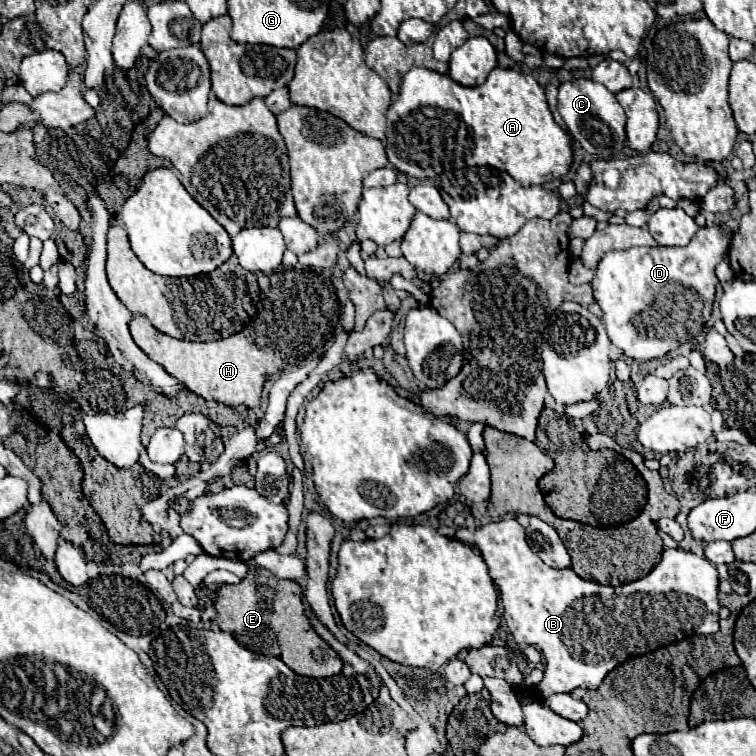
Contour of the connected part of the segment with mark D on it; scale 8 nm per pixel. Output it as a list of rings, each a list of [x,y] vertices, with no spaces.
[[[726,218],[722,224],[700,228],[688,246],[652,246],[652,248],[628,248],[610,250],[598,262],[596,274],[592,278],[594,300],[600,304],[604,316],[604,326],[614,346],[618,346],[626,356],[634,360],[654,360],[670,350],[678,348],[682,342],[698,336],[710,318],[714,292],[716,292],[716,272],[714,268],[724,262],[730,240],[736,234],[740,222],[736,218]]]

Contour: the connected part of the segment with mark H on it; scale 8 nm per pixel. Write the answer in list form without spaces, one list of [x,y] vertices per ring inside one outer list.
[[[142,314],[132,316],[130,332],[134,342],[140,346],[140,350],[144,350],[154,362],[158,362],[170,376],[178,378],[188,390],[196,392],[198,396],[206,400],[216,400],[232,408],[236,406],[258,408],[260,392],[266,377],[278,373],[284,367],[284,361],[280,356],[272,351],[264,350],[268,366],[270,366],[268,374],[264,374],[264,370],[260,370],[260,358],[252,354],[252,342],[248,342],[248,334],[240,334],[240,332],[222,340],[214,340],[214,342],[176,340],[158,332]]]

